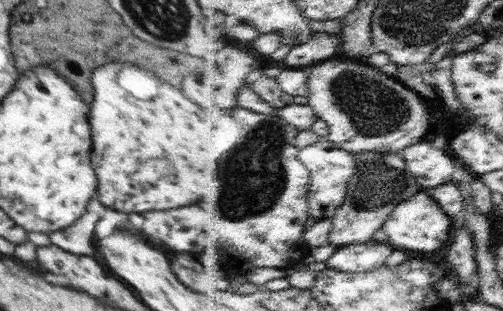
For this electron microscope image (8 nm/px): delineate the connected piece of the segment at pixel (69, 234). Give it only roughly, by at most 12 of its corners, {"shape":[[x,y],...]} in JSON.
{"shape":[[85,211],[75,224],[51,232],[55,246],[91,256],[99,214]]}

